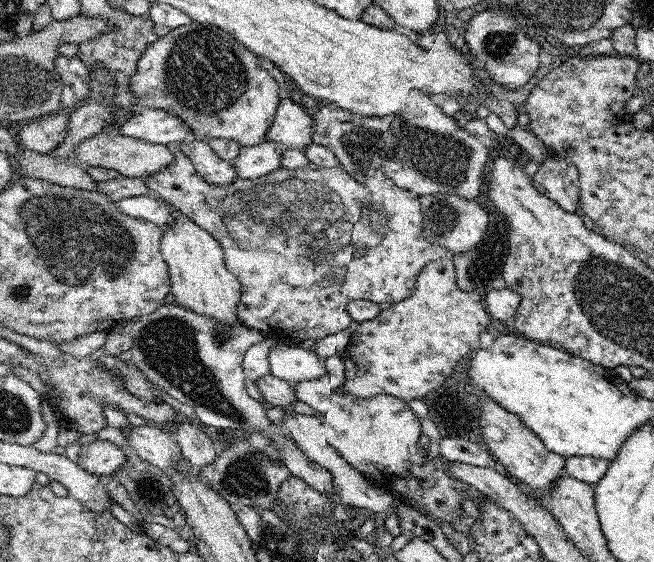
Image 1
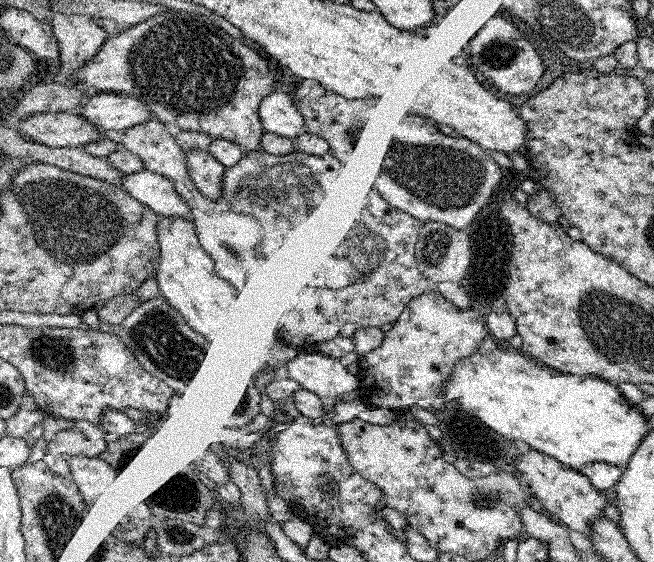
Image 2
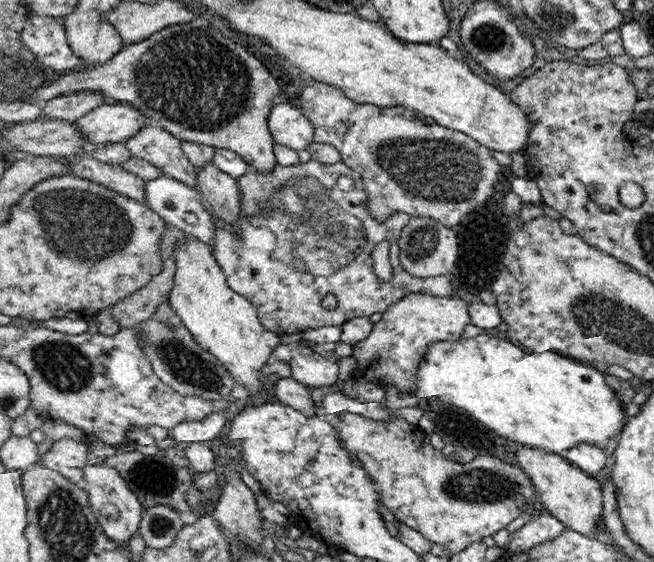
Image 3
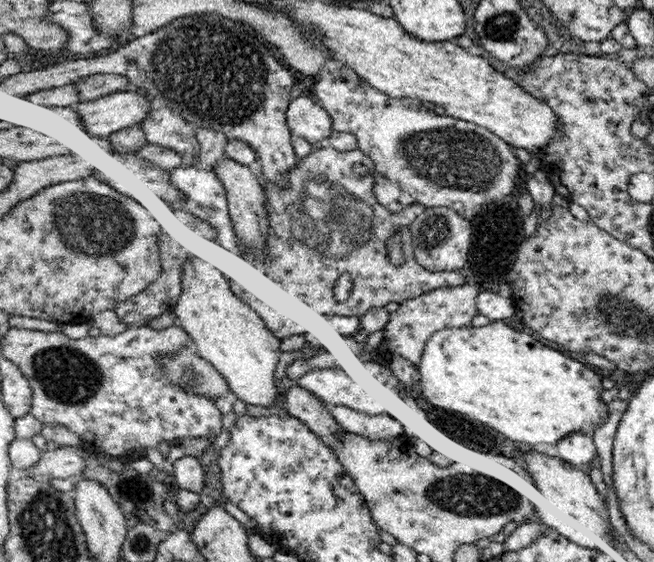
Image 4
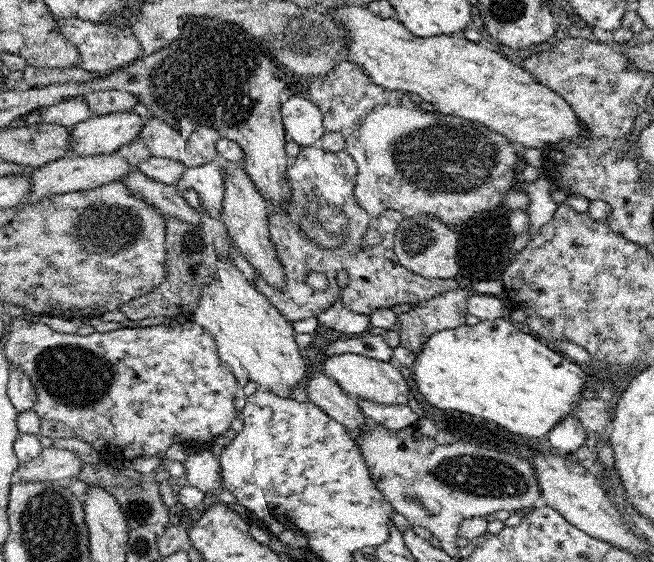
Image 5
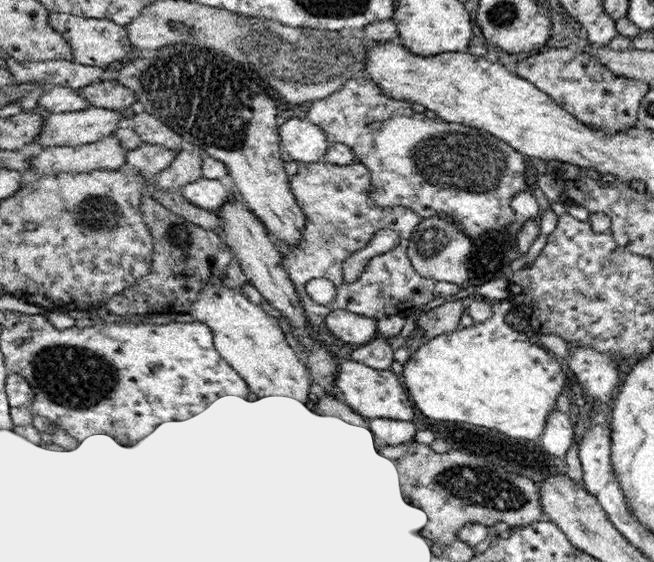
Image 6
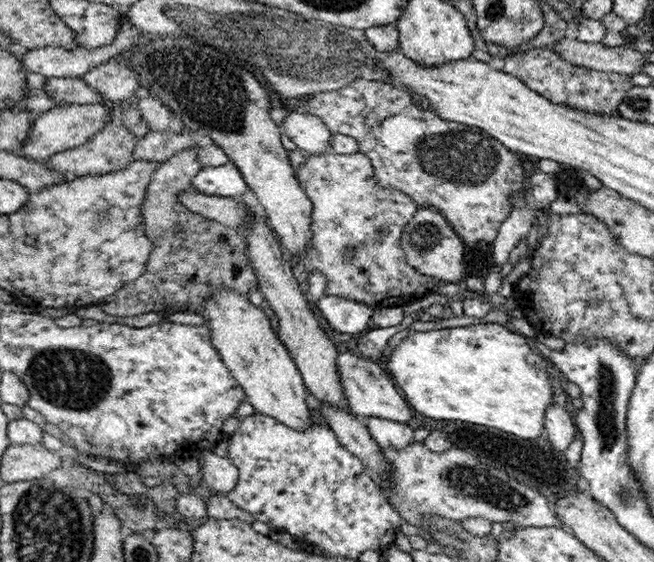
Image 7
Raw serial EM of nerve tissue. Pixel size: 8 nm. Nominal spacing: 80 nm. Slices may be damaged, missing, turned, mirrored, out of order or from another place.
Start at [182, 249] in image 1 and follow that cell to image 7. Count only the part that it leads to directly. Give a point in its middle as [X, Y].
[244, 336]

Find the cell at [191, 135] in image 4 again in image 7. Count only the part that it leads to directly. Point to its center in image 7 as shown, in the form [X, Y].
[159, 118]

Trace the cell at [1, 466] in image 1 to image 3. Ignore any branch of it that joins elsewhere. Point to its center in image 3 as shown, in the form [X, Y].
[21, 453]

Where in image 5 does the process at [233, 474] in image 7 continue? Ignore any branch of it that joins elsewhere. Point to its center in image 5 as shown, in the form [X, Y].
[202, 470]

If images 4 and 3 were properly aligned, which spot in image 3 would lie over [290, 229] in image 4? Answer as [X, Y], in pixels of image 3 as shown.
[275, 240]

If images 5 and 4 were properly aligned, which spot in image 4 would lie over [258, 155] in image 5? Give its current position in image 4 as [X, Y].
[264, 157]

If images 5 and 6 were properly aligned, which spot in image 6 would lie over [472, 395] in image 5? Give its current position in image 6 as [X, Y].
[467, 402]

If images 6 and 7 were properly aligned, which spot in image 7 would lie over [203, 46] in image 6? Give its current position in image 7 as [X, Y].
[199, 30]

